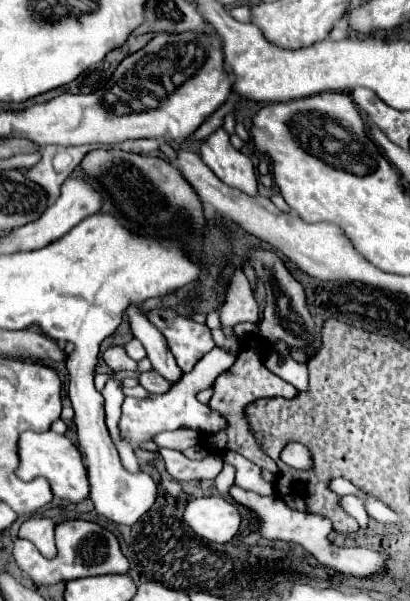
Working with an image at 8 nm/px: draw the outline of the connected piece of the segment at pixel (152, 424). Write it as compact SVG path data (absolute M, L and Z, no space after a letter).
M217 346L207 356L203 356L197 362L197 366L191 372L187 372L167 394L161 394L161 396L153 394L145 400L127 396L125 402L123 402L123 416L121 416L121 422L119 422L119 428L121 428L123 436L127 436L131 444L135 444L135 442L141 442L141 440L149 440L153 434L167 432L167 430L177 430L181 424L187 424L189 428L193 428L197 432L217 432L217 430L225 428L225 424L223 424L225 420L217 412L207 408L205 404L197 402L195 394L203 388L209 388L221 372L225 372L233 366L235 358L237 356L233 352Z

